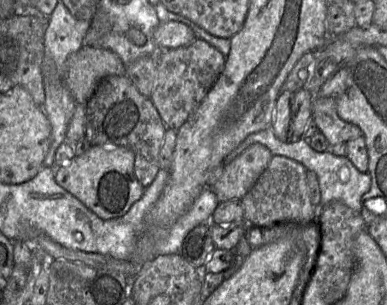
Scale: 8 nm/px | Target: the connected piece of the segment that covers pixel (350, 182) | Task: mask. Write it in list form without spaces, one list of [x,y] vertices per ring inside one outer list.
[[[267,128],[248,135],[233,151],[231,151],[223,160],[224,166],[228,165],[237,156],[239,156],[250,145],[260,143],[266,146],[272,155],[282,155],[301,163],[307,170],[316,173],[321,200],[318,208],[323,208],[332,202],[341,202],[354,211],[361,211],[362,197],[371,187],[371,176],[368,172],[360,172],[347,156],[337,156],[331,151],[317,152],[310,147],[308,140],[300,137],[289,142],[281,141],[277,138],[272,128]]]

